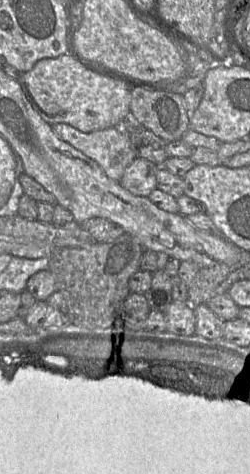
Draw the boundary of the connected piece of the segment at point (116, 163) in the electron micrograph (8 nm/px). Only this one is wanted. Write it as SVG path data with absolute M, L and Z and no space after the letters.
M58 123L52 125L52 130L59 139L79 150L88 158L94 160L111 180L119 182L126 168L136 158L127 132L121 128L116 128L116 126L99 131L83 133L68 124Z

